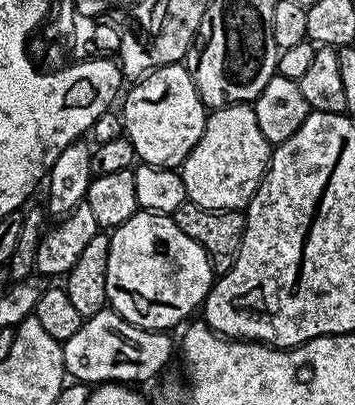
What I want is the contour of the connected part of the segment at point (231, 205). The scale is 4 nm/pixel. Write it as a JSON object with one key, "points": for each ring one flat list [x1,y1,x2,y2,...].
{"points":[[251,105,221,106,205,117,204,131,178,173,186,184,187,201,211,210,240,210,256,194,268,169,270,144,258,128]]}

